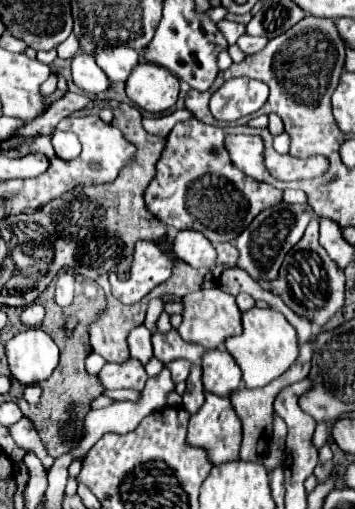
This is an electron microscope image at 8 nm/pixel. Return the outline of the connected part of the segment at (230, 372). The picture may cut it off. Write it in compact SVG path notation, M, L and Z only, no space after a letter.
M226 350L206 352L202 358L204 388L218 396L230 396L242 382L242 372Z

